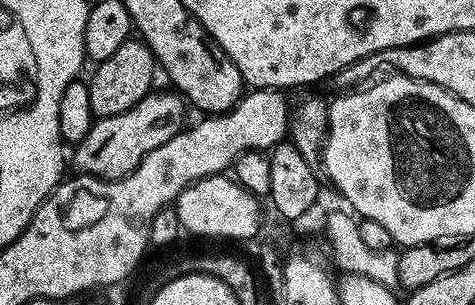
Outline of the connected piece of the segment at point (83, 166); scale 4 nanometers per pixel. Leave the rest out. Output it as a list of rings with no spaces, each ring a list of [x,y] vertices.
[[[150,92],[134,108],[126,112],[118,112],[118,116],[106,116],[97,118],[92,123],[90,132],[78,143],[75,143],[73,152],[70,154],[70,162],[77,166],[80,174],[92,174],[95,178],[124,178],[154,148],[166,144],[174,135],[180,133],[184,122],[184,110],[186,103],[179,93],[156,94]]]

